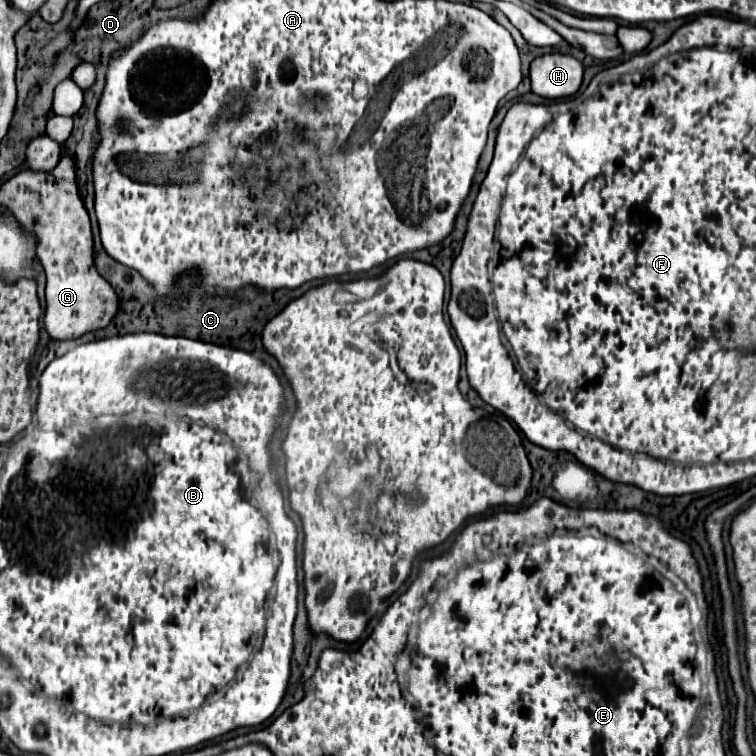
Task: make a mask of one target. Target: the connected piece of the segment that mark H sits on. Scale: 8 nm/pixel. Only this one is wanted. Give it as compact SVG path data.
M541 55L531 63L529 79L533 93L545 99L571 97L581 87L583 65L571 55Z

